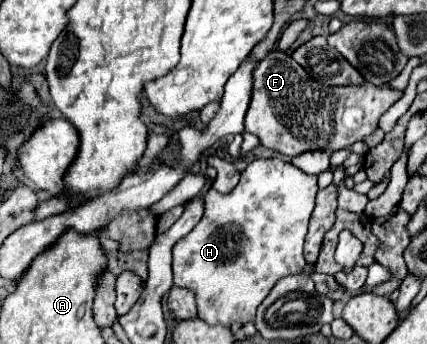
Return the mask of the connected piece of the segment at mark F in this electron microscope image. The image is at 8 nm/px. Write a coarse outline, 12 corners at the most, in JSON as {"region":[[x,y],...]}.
{"region":[[274,49],[244,129],[286,157],[370,135],[400,97],[324,87]]}

